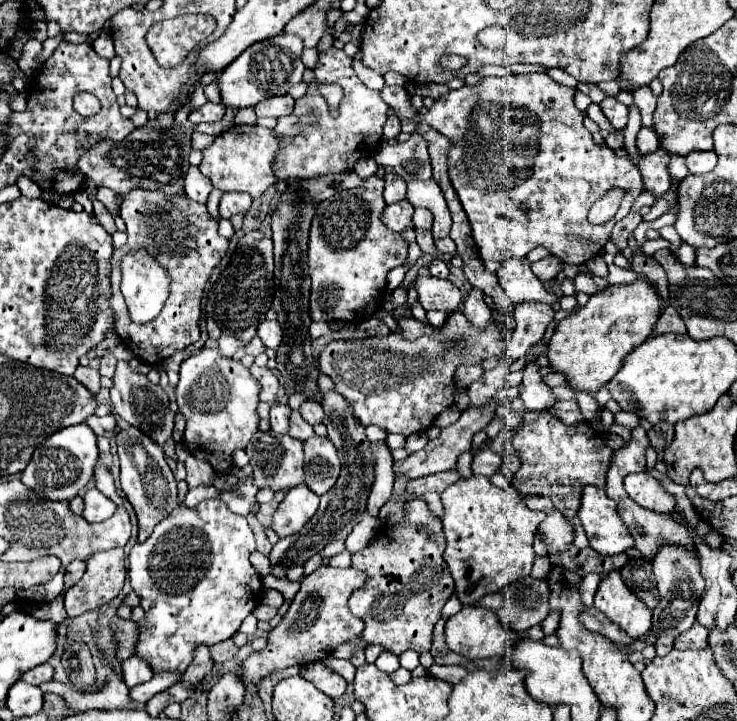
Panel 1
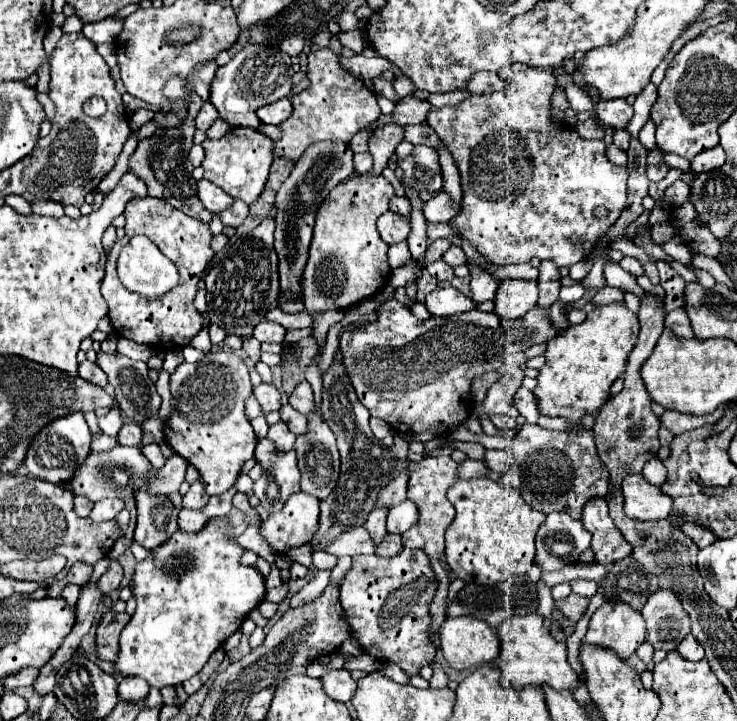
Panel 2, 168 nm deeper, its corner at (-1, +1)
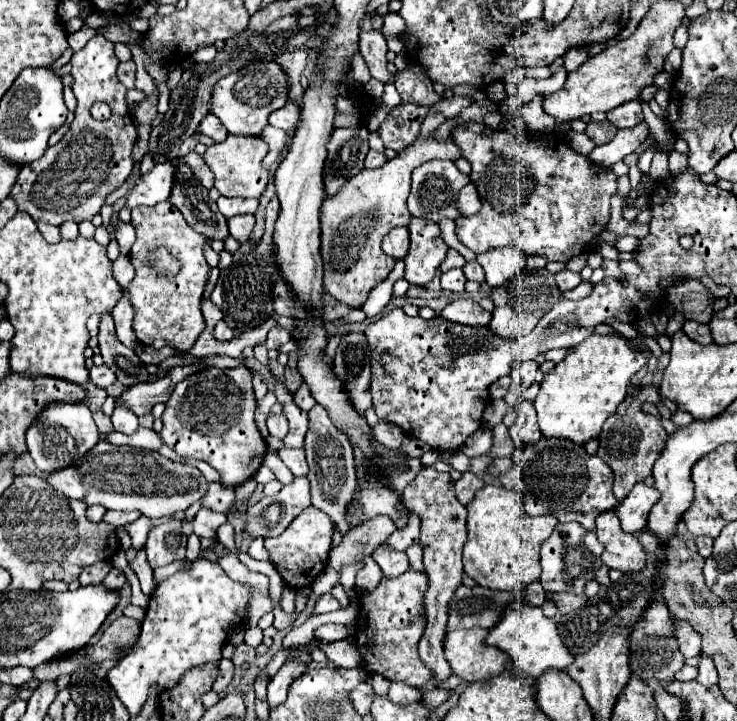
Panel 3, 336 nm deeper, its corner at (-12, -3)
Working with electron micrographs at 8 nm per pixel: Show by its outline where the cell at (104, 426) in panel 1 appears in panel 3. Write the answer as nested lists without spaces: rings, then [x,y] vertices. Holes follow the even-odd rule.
[[[116,405],[112,413],[112,425],[120,433],[134,433],[138,429],[138,417],[126,405]]]

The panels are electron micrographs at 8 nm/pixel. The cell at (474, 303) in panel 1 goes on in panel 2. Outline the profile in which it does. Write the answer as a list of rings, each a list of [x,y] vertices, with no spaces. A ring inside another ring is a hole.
[[[469,265],[469,269],[471,269],[471,293],[473,293],[471,299],[473,299],[473,303],[479,305],[487,299],[493,299],[495,291],[497,291],[497,281],[493,281],[493,277],[487,271],[483,271],[475,265],[473,267]]]

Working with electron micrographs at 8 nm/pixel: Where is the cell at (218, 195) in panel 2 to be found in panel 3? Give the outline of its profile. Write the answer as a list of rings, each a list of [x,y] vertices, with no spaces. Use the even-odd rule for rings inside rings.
[[[220,197],[216,203],[218,203],[220,213],[226,219],[230,219],[234,215],[242,215],[242,213],[256,213],[256,209],[258,209],[258,199],[230,199],[230,197]]]

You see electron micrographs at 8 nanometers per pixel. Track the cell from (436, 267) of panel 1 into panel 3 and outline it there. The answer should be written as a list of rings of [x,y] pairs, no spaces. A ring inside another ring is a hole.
[[[450,269],[446,273],[442,273],[442,289],[444,291],[452,291],[452,293],[462,293],[464,291],[464,271],[462,269]]]

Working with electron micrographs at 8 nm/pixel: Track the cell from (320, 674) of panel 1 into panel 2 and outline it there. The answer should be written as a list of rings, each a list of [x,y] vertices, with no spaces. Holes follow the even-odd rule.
[[[333,669],[333,671],[325,673],[321,677],[321,683],[323,683],[323,691],[331,699],[337,699],[341,703],[349,701],[355,693],[355,687],[357,687],[357,683],[351,679],[347,669]]]

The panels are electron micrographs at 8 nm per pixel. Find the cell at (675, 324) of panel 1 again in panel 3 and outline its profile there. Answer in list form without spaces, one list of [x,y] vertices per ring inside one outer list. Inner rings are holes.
[[[684,321],[682,325],[682,331],[696,343],[700,345],[710,345],[712,343],[712,333],[708,329],[708,325],[702,325],[702,323],[696,323],[696,321]]]

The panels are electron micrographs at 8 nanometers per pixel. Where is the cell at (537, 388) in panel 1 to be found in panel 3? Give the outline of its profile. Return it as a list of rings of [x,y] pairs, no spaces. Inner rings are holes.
[[[522,403],[518,409],[518,421],[512,427],[512,437],[518,441],[518,447],[524,445],[532,445],[536,441],[540,441],[540,431],[538,431],[538,423],[536,423],[536,411],[532,403]]]

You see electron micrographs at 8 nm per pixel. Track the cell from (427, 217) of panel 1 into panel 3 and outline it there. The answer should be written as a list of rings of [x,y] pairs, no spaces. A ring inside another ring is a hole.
[[[472,183],[466,185],[466,187],[460,191],[460,197],[458,197],[458,209],[462,211],[462,215],[468,217],[468,215],[478,213],[480,207],[482,207],[482,201],[480,201],[480,197],[478,197],[476,187],[474,187]]]

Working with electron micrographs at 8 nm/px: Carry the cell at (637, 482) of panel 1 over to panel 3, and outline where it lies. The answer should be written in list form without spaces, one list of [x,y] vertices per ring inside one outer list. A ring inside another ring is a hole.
[[[636,483],[634,489],[626,495],[626,499],[618,503],[614,509],[622,523],[622,529],[626,533],[636,533],[644,529],[648,523],[648,513],[658,499],[660,499],[660,493],[656,493],[654,487]]]

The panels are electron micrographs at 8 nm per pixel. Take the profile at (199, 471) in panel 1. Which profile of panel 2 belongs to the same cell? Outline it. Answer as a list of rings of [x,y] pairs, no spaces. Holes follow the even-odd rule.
[[[197,479],[197,481],[191,483],[189,491],[183,495],[183,507],[199,509],[199,507],[203,507],[207,503],[207,499],[209,499],[209,495],[205,493],[205,485],[203,485],[201,479]]]

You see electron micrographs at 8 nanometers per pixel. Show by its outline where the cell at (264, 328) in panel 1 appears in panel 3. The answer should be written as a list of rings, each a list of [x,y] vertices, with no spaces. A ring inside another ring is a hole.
[[[274,327],[274,329],[268,333],[268,337],[266,337],[266,347],[268,347],[268,349],[278,349],[280,345],[288,343],[290,339],[292,339],[292,335],[290,335],[286,329]]]

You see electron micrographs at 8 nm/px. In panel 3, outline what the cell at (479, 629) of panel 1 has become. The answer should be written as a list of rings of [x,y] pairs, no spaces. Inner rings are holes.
[[[462,629],[450,631],[444,639],[444,655],[452,667],[452,673],[466,683],[488,681],[500,675],[506,667],[508,655],[496,647],[484,643],[486,629]]]

